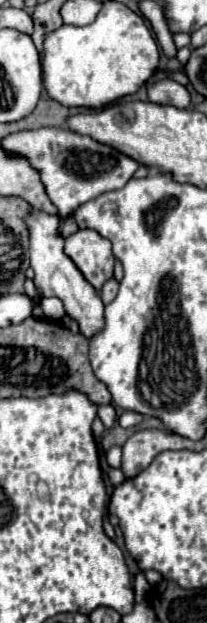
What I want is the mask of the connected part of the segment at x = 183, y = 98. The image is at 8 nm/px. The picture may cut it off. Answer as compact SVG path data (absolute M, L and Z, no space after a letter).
M163 79L163 81L155 83L155 85L151 85L147 89L147 93L149 93L149 101L153 101L153 103L175 105L177 109L187 109L191 105L189 91L181 83L173 81L173 79Z

